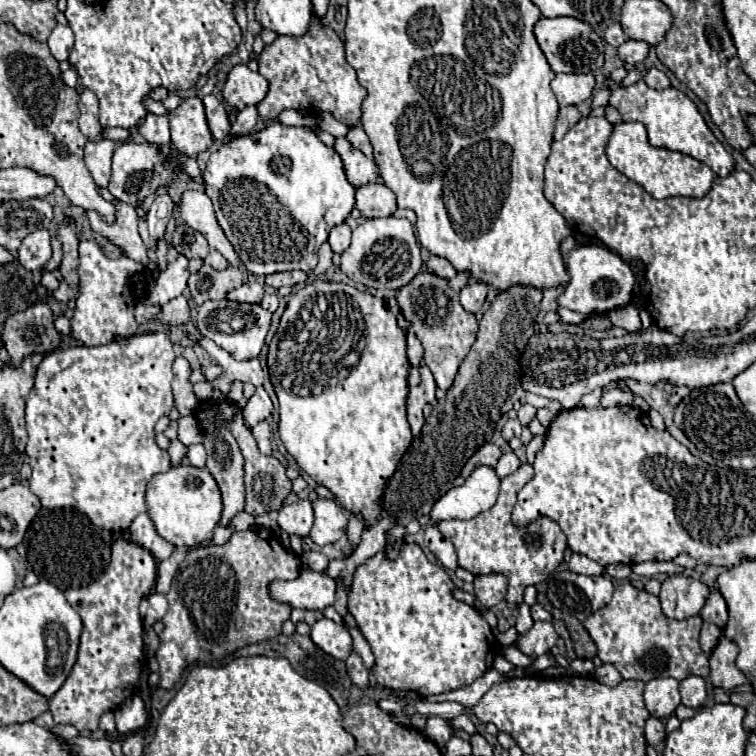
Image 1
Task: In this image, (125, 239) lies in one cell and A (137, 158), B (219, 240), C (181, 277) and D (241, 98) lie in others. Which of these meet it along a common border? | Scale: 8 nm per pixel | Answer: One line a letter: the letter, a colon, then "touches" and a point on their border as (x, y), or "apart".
A: touches (129, 205)
B: apart
C: touches (155, 283)
D: apart

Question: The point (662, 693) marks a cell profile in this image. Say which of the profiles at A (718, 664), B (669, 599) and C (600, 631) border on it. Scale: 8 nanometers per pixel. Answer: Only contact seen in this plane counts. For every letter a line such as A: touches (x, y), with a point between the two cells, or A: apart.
A: apart
B: apart
C: touches (663, 676)

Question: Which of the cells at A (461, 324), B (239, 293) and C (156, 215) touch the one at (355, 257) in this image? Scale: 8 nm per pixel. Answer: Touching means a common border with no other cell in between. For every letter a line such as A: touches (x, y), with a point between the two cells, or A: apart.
A: touches (410, 280)
B: apart
C: apart

